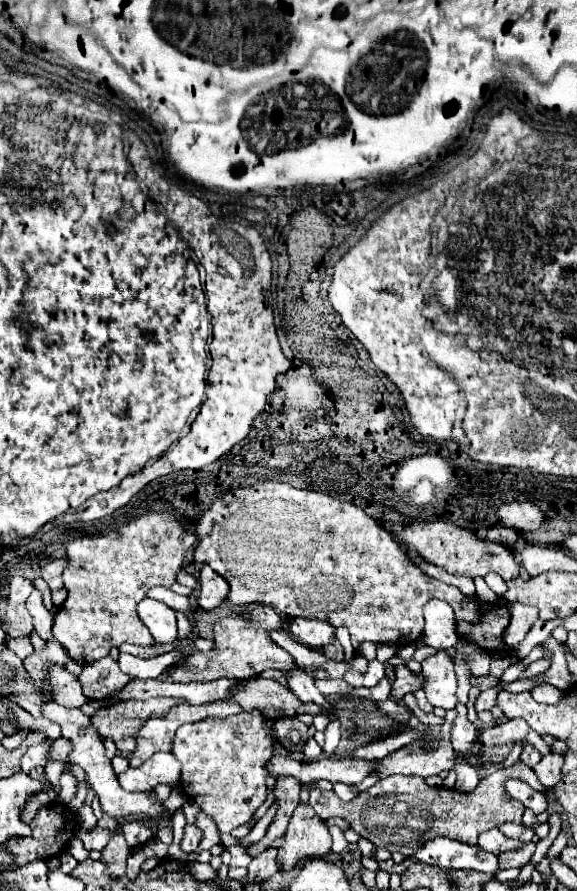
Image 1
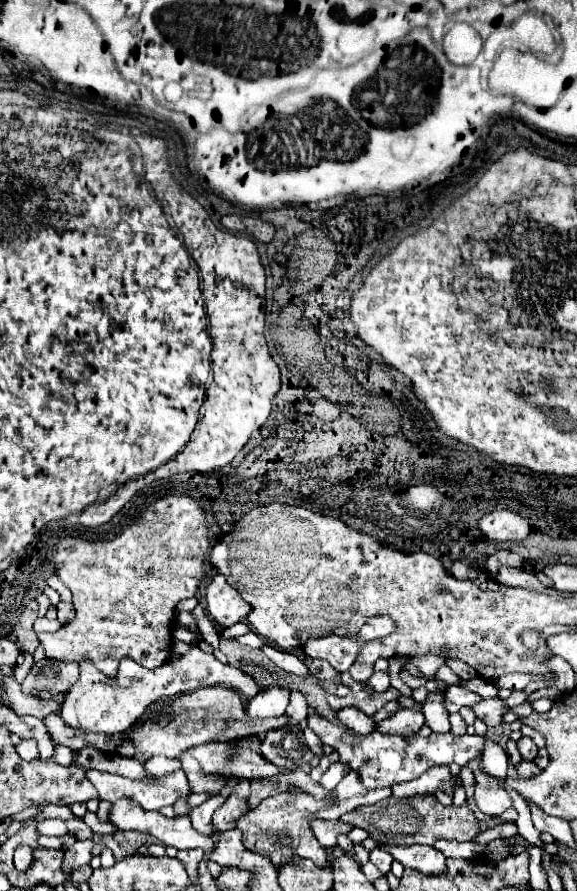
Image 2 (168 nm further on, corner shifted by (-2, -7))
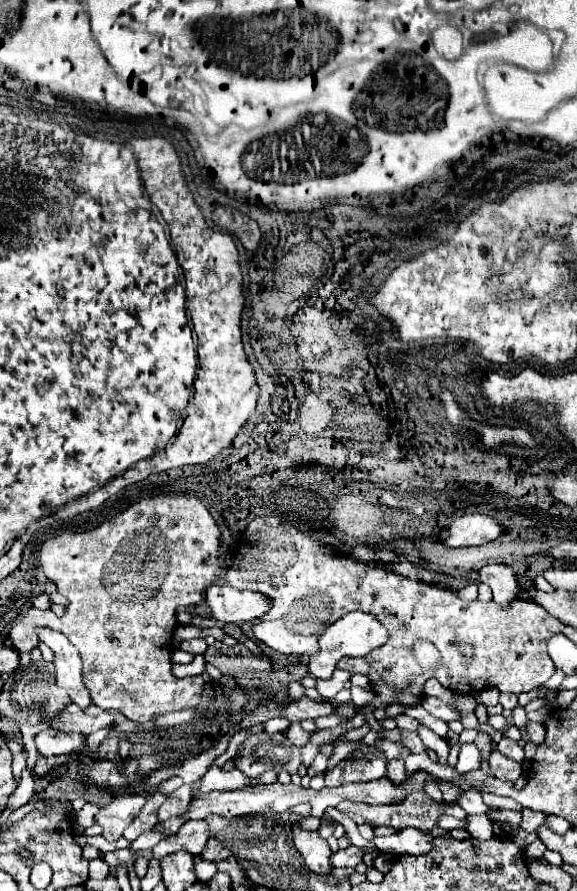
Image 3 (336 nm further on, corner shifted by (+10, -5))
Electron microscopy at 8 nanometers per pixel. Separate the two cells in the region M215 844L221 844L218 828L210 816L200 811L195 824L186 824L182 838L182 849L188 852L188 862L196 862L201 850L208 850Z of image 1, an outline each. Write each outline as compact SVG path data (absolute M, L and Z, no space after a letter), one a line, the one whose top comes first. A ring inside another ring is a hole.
M200 811L200 813L197 814L195 823L196 826L200 828L201 833L203 833L203 838L201 838L199 848L189 853L187 858L188 862L196 862L197 855L201 850L208 850L215 844L221 844L218 828L216 827L215 821L212 821L210 816Z
M196 823L186 824L181 843L182 849L188 853L196 851L200 846L201 838L203 838L203 833Z

